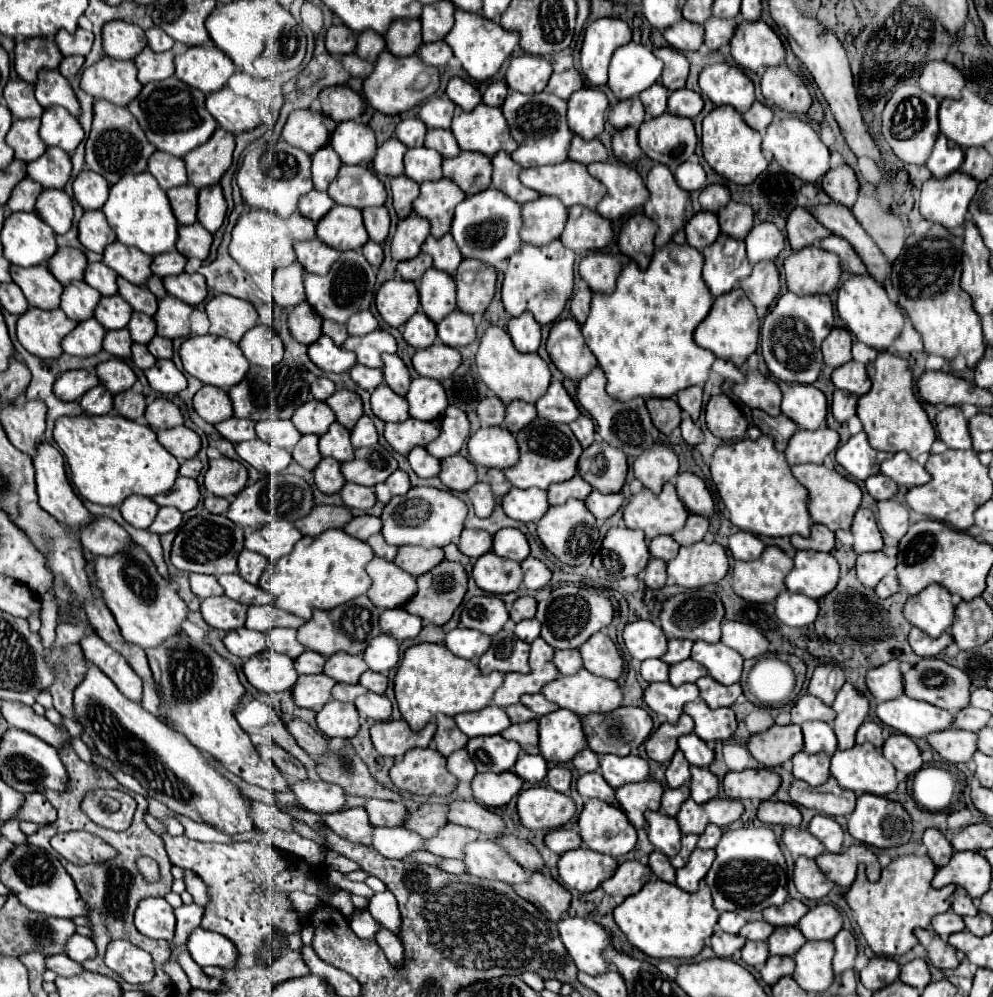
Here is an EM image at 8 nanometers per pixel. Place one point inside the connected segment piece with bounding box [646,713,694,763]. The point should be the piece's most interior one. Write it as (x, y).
(661, 745)

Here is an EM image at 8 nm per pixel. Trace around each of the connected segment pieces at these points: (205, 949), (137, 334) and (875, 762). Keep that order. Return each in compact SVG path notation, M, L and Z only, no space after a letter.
M196 927L188 941L186 941L188 953L190 957L200 965L218 965L224 969L234 967L236 963L236 949L232 945L232 941L228 941L224 935L214 933L214 931L206 931L202 927Z
M132 313L132 319L128 323L128 331L132 335L132 341L146 345L156 335L154 319L144 313Z
M870 743L836 751L830 765L832 777L846 789L862 795L888 795L896 789L894 765L884 759L882 751Z

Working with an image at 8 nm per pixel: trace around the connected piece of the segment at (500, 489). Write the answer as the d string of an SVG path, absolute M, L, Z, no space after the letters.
M488 469L488 483L490 483L492 493L496 497L502 497L512 489L510 481L506 481L506 477L504 477L504 473L500 469Z

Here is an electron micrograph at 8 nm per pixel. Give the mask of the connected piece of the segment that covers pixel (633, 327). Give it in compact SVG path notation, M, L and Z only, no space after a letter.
M670 241L662 249L656 249L646 271L630 261L622 269L618 285L612 293L594 293L588 319L582 325L582 335L590 351L596 355L598 365L606 373L606 391L610 397L618 401L630 401L634 397L643 397L645 400L651 397L671 398L678 391L700 385L708 379L708 371L716 357L698 347L692 339L694 329L708 315L714 301L706 289L706 283L702 281L702 265L704 257L698 249Z

